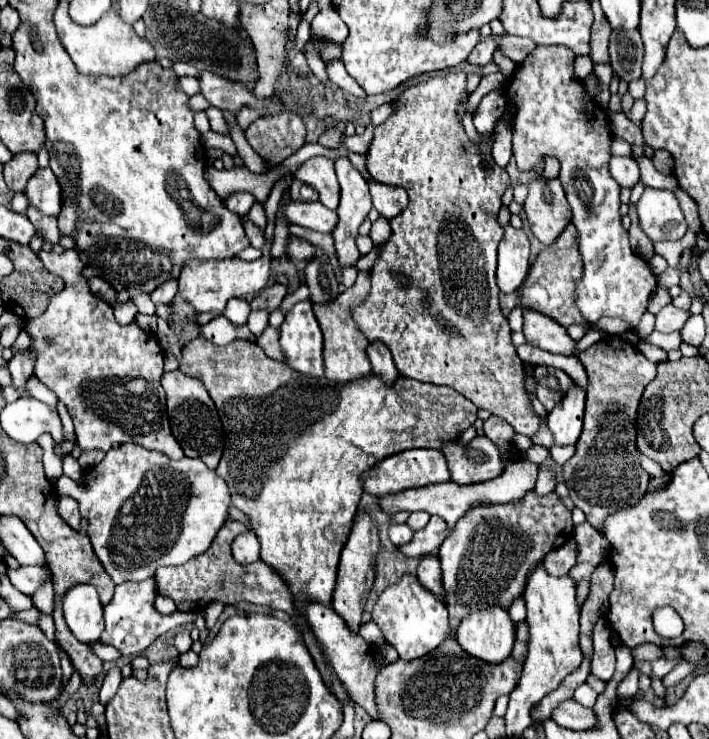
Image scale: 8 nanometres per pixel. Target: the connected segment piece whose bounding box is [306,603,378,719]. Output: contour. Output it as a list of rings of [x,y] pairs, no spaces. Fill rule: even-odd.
[[[310,603],[310,607],[306,607],[306,619],[308,619],[316,639],[322,643],[322,651],[326,651],[326,659],[328,659],[332,671],[336,673],[336,677],[346,687],[350,699],[354,703],[358,703],[360,707],[364,707],[372,715],[372,719],[378,719],[378,709],[376,709],[376,701],[374,701],[376,669],[374,669],[374,655],[372,655],[370,645],[358,633],[352,633],[346,627],[344,619],[340,619],[330,607],[322,607],[322,603]]]

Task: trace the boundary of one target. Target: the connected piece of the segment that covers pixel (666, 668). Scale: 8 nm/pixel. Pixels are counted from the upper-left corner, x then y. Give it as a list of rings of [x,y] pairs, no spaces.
[[[658,659],[658,661],[652,661],[652,675],[651,678],[656,677],[662,679],[667,673],[670,673],[672,669],[676,667],[676,661],[672,659]]]

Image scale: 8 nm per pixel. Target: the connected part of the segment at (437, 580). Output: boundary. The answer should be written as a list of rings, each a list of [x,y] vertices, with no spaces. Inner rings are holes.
[[[422,557],[418,563],[418,579],[420,583],[432,591],[434,595],[442,597],[446,603],[446,595],[442,591],[442,569],[440,569],[440,561],[434,557]]]

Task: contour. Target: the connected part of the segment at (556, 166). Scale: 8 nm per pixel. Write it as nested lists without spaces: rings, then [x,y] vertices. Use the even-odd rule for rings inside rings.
[[[547,157],[545,159],[543,177],[547,180],[558,176],[560,171],[560,163],[555,157]]]

